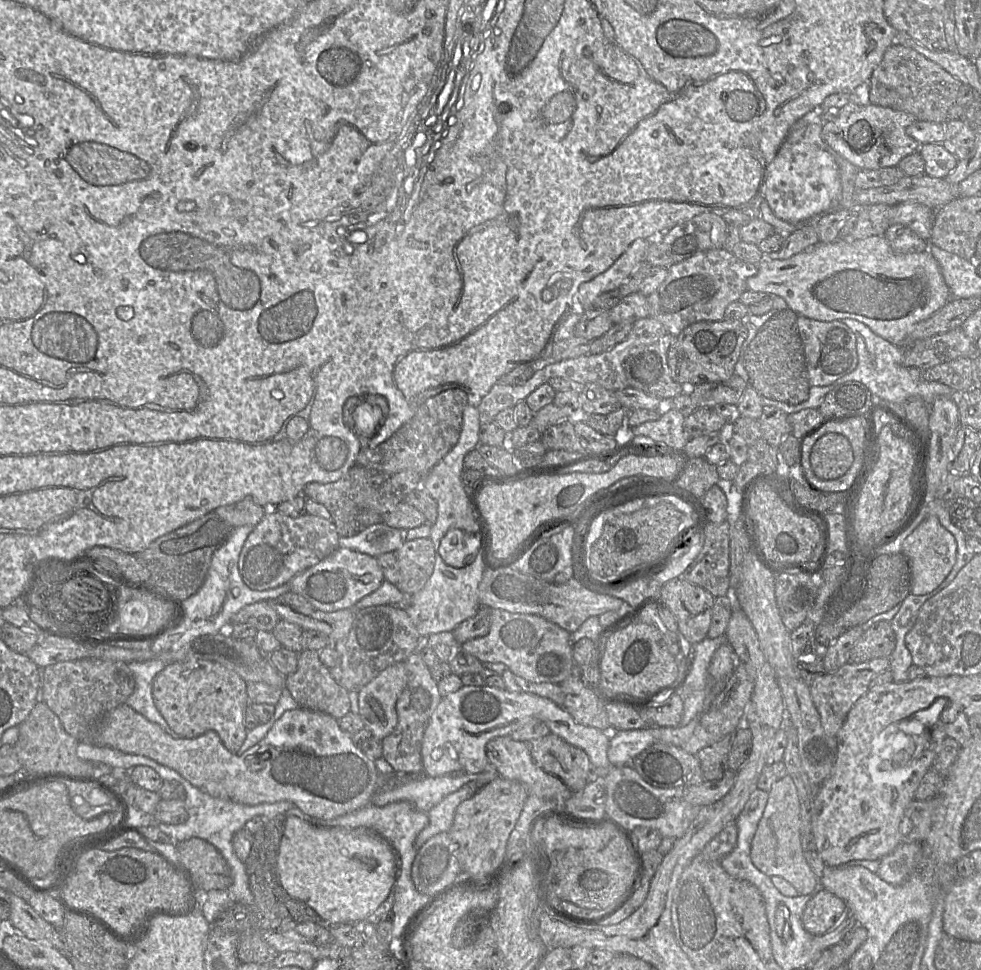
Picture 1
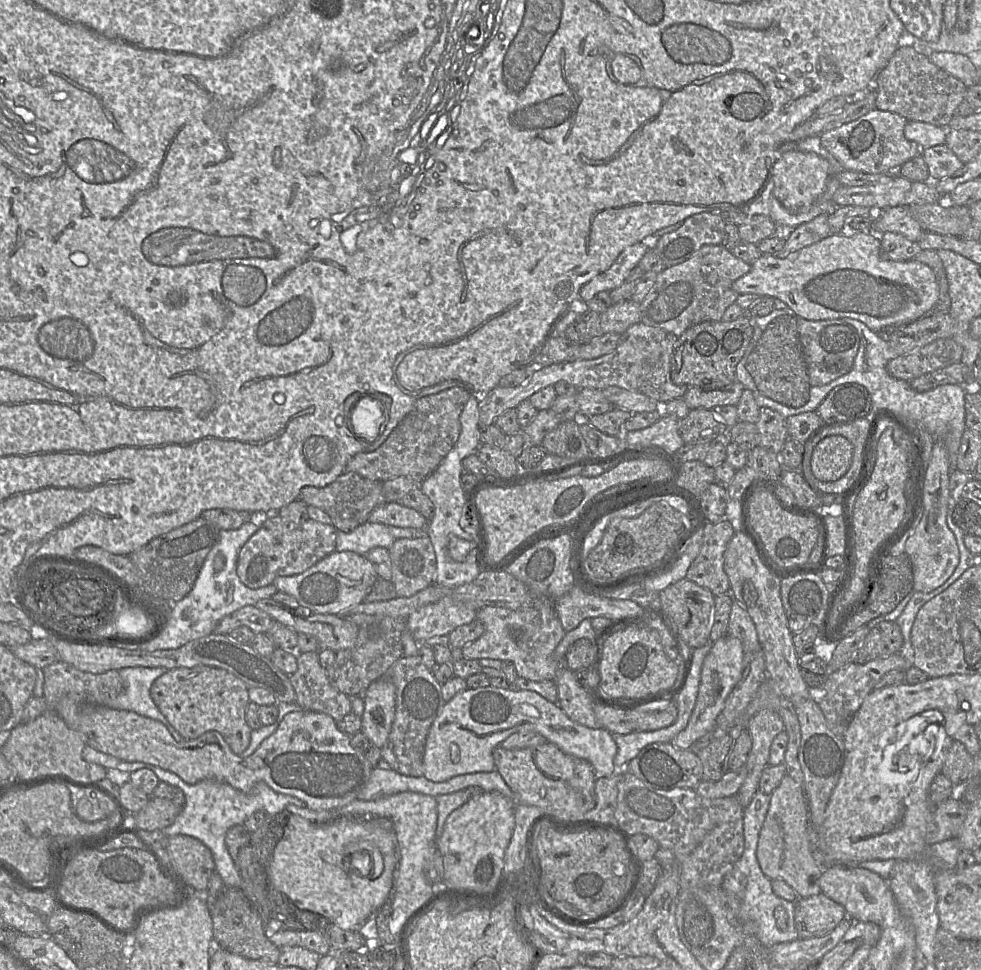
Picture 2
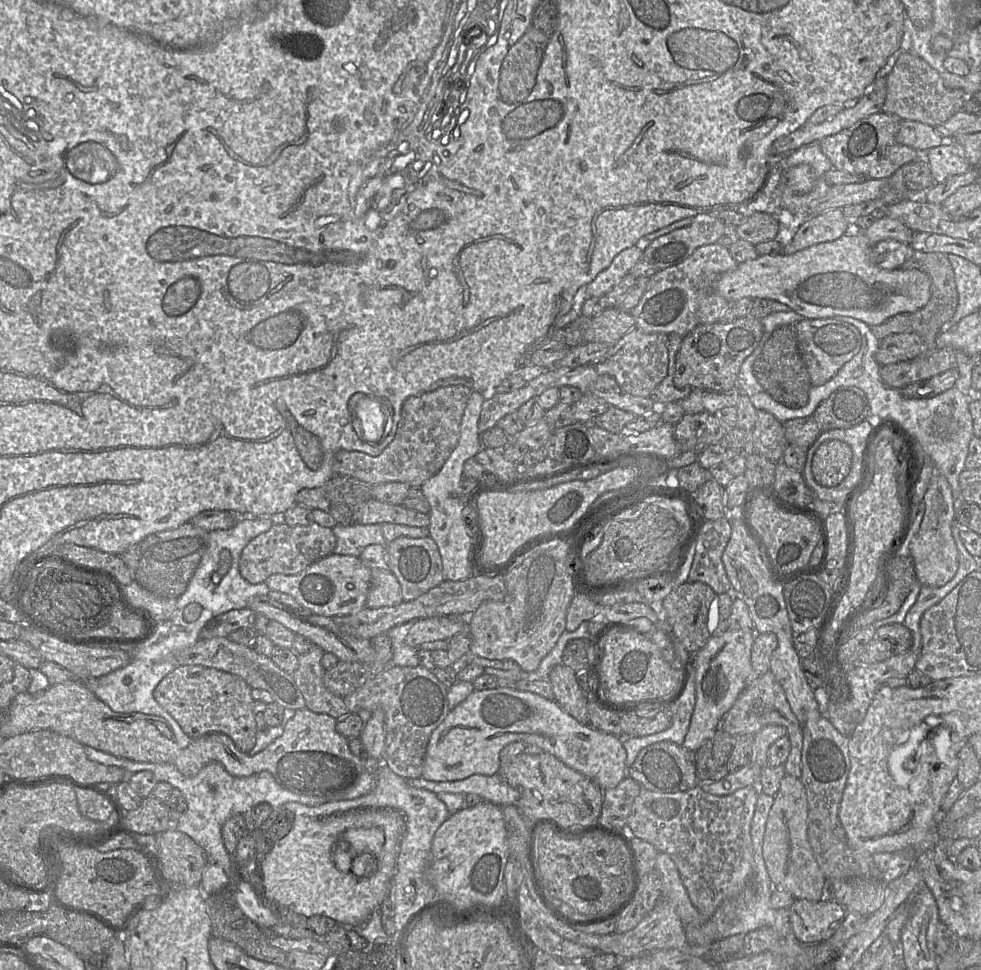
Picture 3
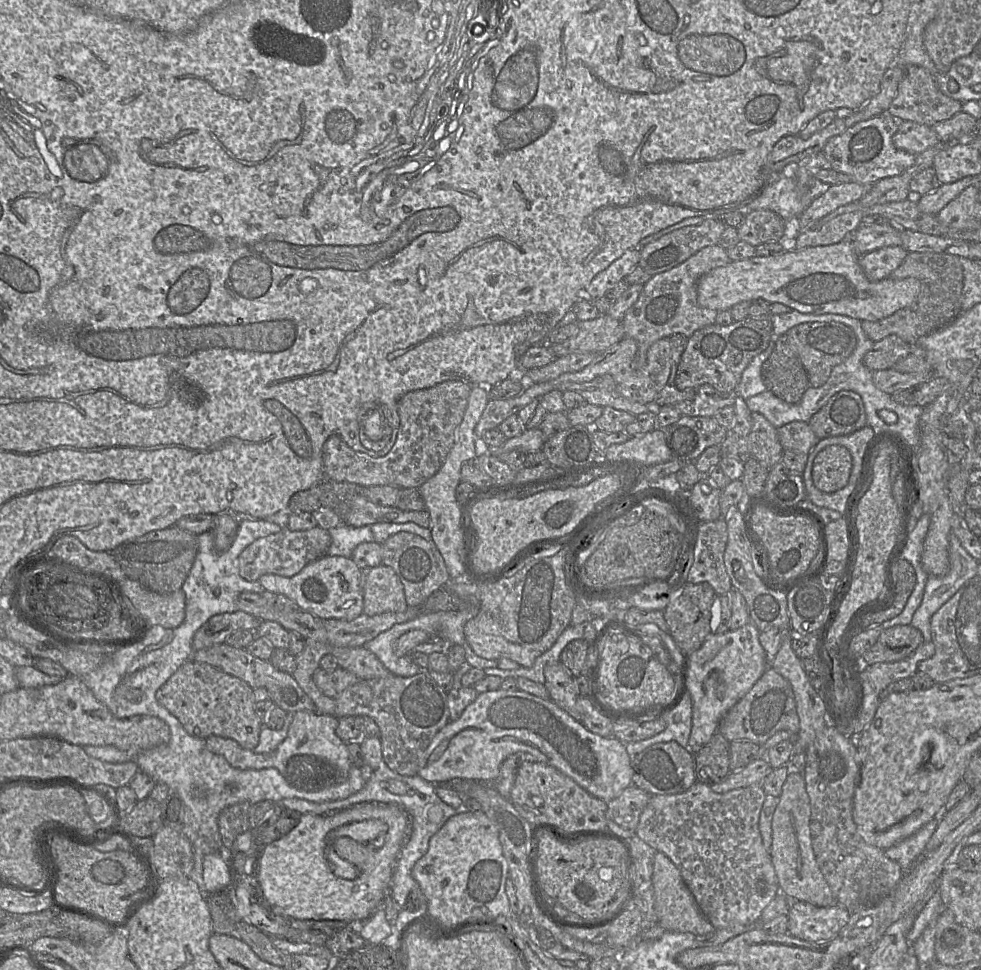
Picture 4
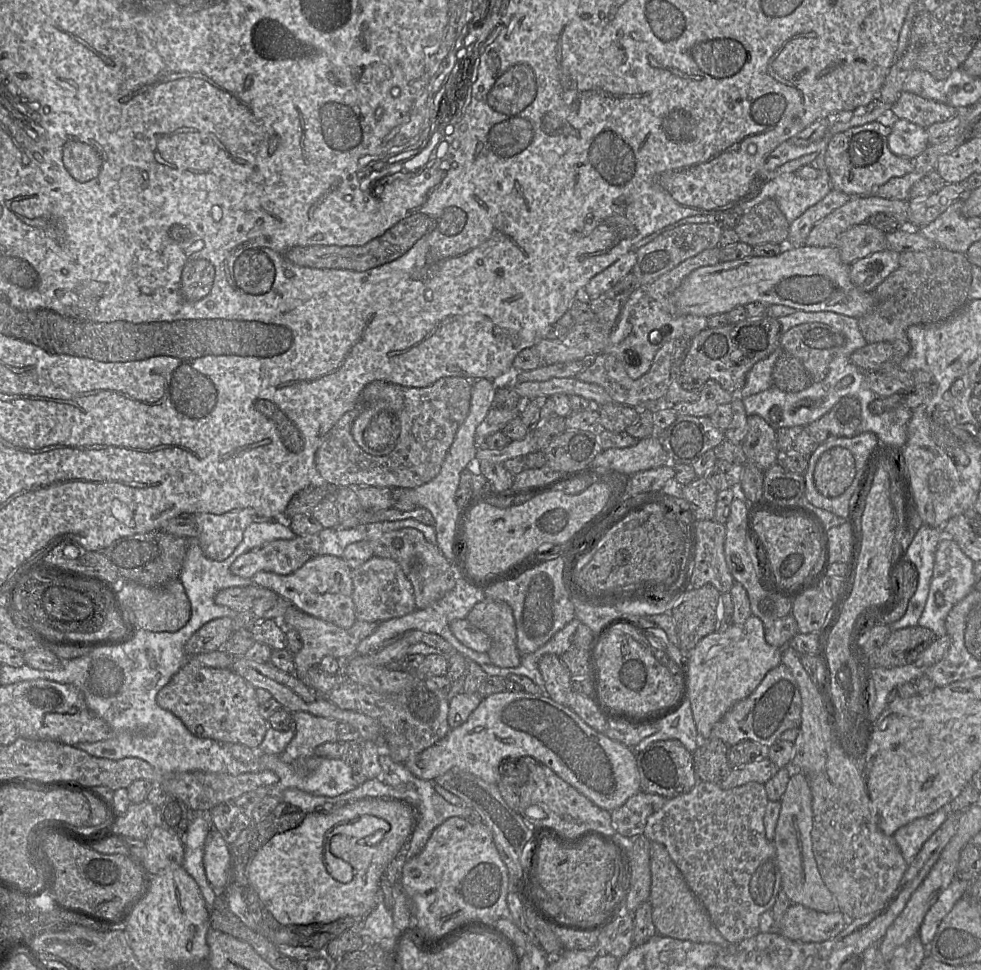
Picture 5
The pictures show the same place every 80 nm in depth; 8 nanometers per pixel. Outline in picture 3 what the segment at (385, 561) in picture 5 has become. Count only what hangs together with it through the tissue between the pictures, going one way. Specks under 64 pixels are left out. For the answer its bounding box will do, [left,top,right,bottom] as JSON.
[366,569,403,609]

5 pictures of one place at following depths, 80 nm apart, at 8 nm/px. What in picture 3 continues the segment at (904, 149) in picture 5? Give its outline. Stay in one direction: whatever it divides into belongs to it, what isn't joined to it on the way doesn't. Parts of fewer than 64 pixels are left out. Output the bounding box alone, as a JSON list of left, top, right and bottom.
[896,120,946,155]

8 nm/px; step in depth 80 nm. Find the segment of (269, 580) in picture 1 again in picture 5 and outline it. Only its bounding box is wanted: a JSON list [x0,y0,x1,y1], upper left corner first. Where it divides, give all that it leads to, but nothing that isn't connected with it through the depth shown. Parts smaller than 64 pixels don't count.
[230,534,320,579]

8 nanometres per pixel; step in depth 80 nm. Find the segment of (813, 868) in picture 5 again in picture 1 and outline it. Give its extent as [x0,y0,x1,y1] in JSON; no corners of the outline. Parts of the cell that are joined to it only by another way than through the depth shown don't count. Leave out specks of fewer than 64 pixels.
[751,775,820,895]

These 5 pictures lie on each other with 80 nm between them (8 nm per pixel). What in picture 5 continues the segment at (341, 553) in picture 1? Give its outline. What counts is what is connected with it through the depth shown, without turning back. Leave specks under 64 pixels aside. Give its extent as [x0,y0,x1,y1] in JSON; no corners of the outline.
[251,555,356,629]

